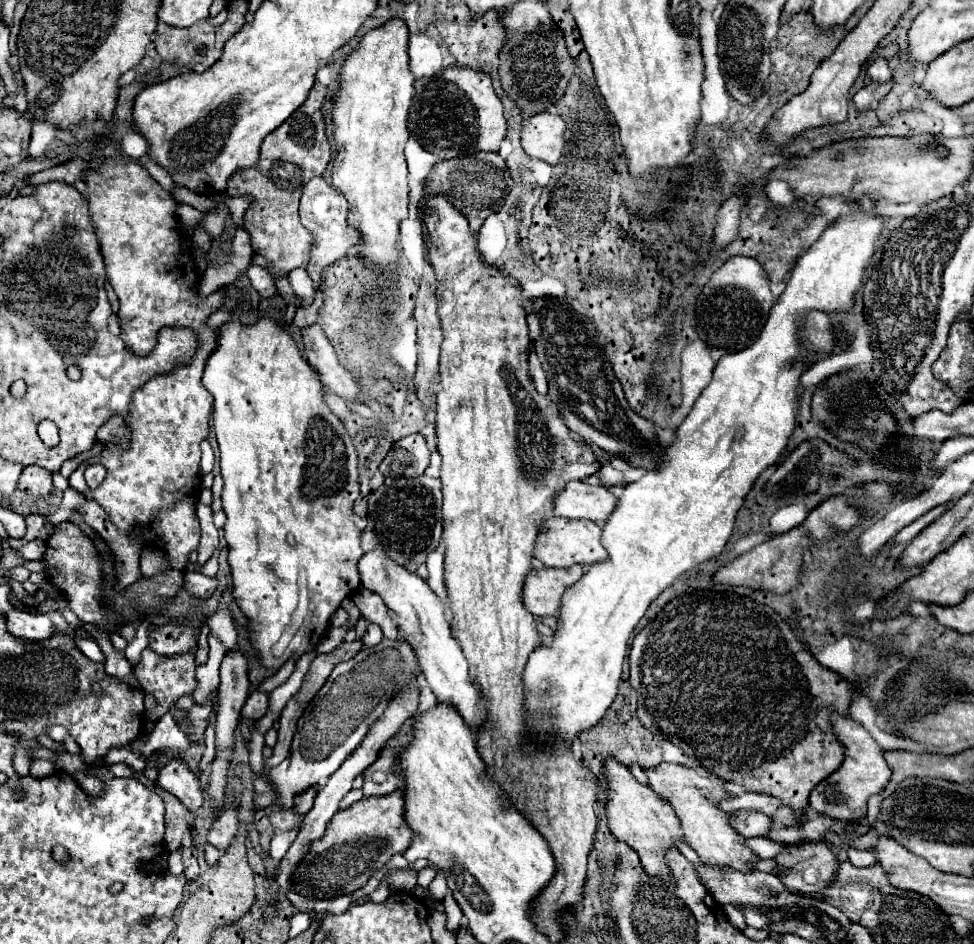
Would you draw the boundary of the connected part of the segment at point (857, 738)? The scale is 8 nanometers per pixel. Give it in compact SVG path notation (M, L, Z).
M832 712L832 728L836 732L836 738L844 744L844 760L834 774L830 774L812 790L810 808L836 820L858 822L866 816L866 800L872 794L880 794L884 790L884 786L890 782L892 772L882 756L882 748L856 720L852 720L850 716L836 716L836 712Z

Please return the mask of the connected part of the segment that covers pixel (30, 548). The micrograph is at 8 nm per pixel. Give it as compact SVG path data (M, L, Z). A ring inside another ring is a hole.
M34 538L34 540L30 540L30 542L26 542L26 544L22 544L22 546L16 546L16 548L12 548L20 558L24 558L24 560L40 560L42 558L42 554L44 554L44 540L40 540L40 538Z

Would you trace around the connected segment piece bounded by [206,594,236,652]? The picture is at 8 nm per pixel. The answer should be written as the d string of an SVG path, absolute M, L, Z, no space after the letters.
M228 594L224 598L224 606L210 618L206 618L206 626L210 628L210 634L220 638L220 642L224 644L226 652L230 652L236 644L236 630L234 630L234 620L230 616L230 610L228 610L228 604L234 602L232 594Z

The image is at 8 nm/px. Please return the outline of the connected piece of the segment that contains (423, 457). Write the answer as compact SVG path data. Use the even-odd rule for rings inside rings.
M410 434L394 442L386 460L380 464L380 472L386 478L414 478L422 476L430 464L430 450L422 434Z

